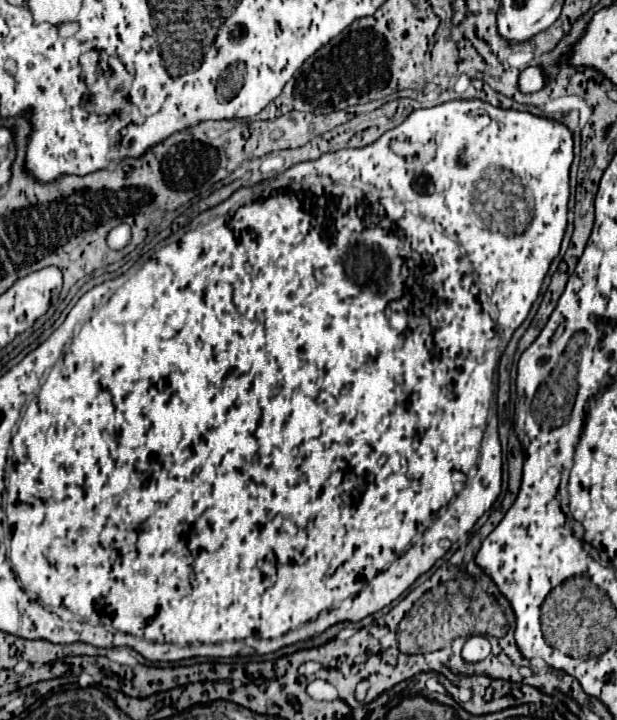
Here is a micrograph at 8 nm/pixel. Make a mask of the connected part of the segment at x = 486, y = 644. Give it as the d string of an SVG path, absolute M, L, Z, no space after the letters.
M476 635L476 637L470 637L470 639L466 641L466 645L464 645L464 649L462 649L462 657L464 657L464 661L468 661L468 663L478 663L478 661L486 659L486 657L490 655L490 651L492 651L490 641L488 641L486 637Z

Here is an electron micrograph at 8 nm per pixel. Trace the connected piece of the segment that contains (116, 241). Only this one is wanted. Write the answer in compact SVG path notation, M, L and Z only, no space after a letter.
M120 223L108 233L108 245L112 249L122 249L128 241L130 241L130 225L128 223Z

